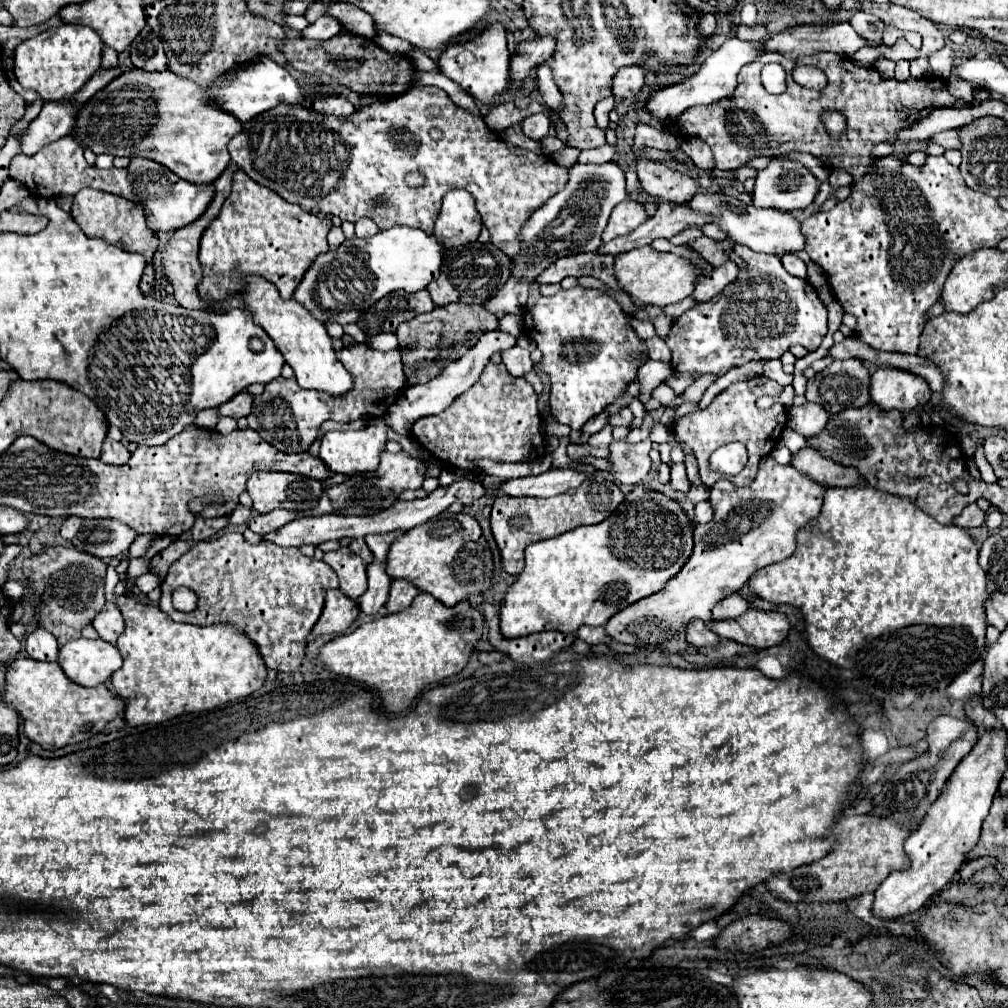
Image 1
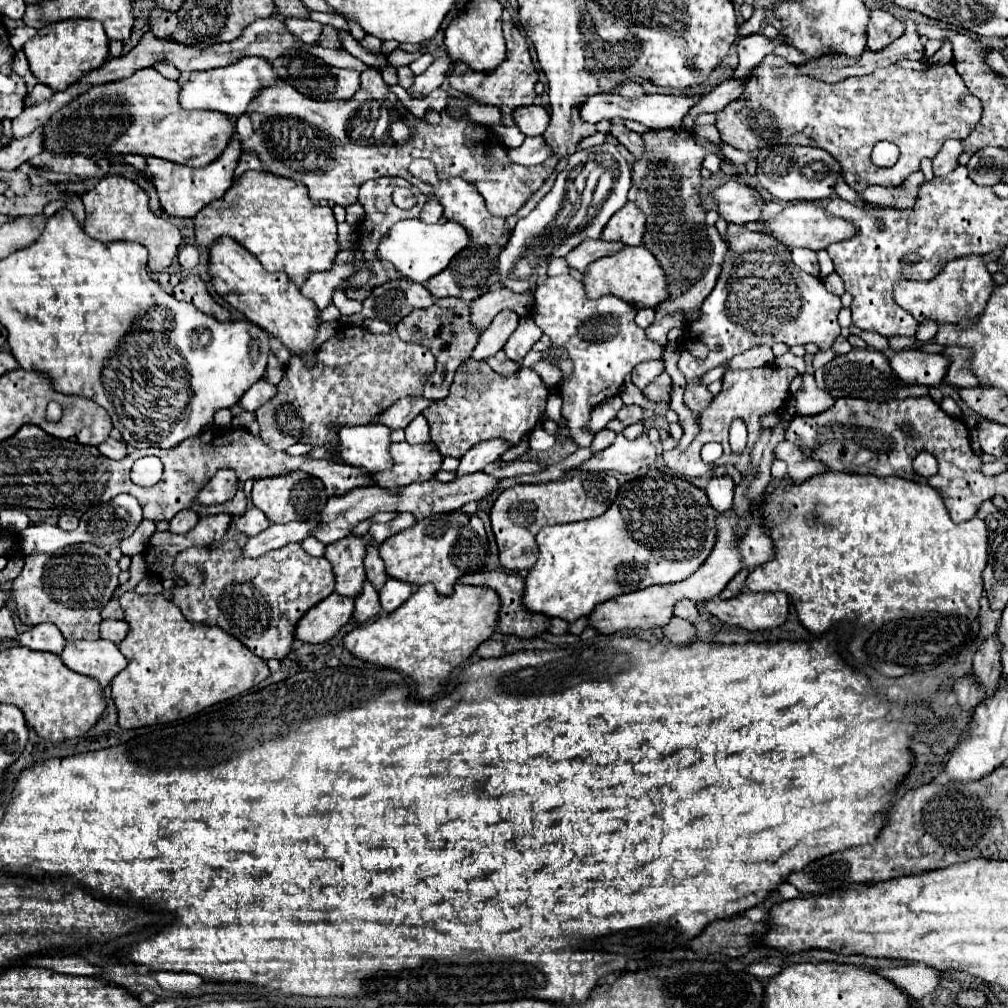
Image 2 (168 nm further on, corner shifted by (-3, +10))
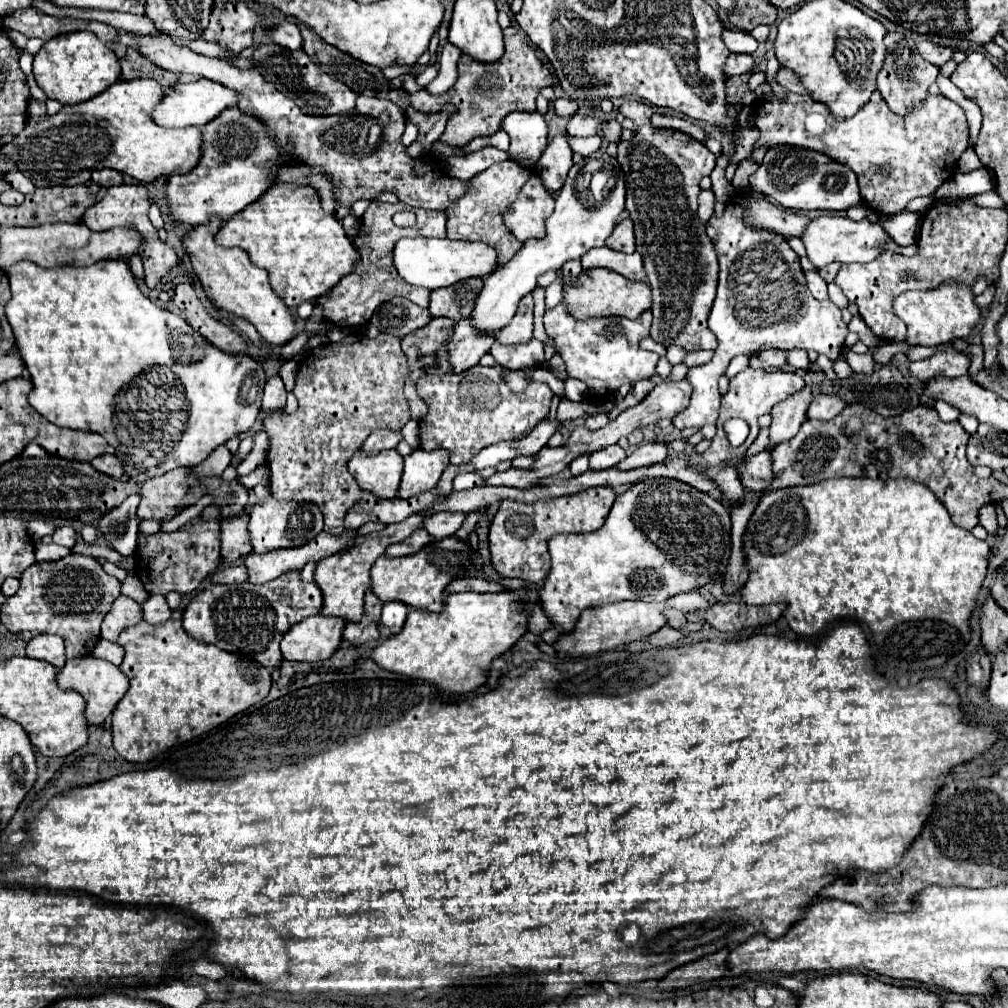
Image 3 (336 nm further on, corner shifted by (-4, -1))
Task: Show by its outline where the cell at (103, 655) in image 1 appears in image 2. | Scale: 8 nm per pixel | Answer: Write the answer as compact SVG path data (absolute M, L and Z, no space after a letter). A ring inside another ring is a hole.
M103 638L67 642L61 660L73 672L99 680L101 688L105 688L127 666L127 658L121 654L119 646Z

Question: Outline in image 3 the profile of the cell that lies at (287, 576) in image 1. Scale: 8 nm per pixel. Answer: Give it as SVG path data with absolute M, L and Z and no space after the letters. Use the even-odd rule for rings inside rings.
M298 571L280 575L264 585L210 585L198 593L184 611L184 629L190 637L220 647L228 653L256 659L268 669L282 663L280 639L284 633L310 615L322 609L322 595L316 583L304 583Z

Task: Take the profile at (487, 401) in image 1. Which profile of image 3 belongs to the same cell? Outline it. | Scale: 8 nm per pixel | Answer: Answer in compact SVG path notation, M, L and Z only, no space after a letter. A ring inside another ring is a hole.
M476 365L462 375L422 375L416 383L420 399L428 405L428 415L420 421L420 447L426 451L446 449L452 465L472 461L484 447L526 437L542 419L548 417L554 393L546 383L530 381L520 393L510 391L504 381L504 367Z

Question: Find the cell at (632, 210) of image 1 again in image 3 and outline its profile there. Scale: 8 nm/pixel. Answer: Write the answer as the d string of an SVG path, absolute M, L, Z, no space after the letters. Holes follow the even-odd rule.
M624 219L614 227L610 239L606 239L606 247L622 253L634 253L634 227L630 219Z

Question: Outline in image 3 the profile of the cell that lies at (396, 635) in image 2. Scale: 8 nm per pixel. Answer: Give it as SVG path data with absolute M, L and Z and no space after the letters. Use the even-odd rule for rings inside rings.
M526 585L516 591L502 593L452 593L446 595L444 611L428 613L428 611L408 611L408 619L404 623L402 633L386 639L372 651L372 659L386 671L416 677L440 685L450 695L464 695L474 691L476 687L488 681L490 663L506 653L514 643L528 631L528 619L532 615L534 603L538 601L540 585Z

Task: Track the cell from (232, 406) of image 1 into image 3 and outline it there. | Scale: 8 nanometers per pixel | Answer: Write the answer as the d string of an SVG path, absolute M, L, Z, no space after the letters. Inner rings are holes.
M276 375L276 377L272 377L272 379L266 381L262 409L264 411L276 411L276 409L280 409L284 405L286 405L286 389L284 389L282 379Z

